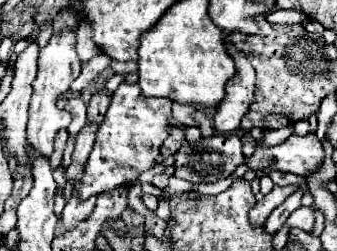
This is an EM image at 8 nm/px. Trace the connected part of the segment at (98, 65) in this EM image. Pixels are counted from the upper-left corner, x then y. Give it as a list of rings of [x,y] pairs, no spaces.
[[[93,57],[87,63],[83,63],[81,65],[81,75],[71,83],[69,91],[81,91],[81,89],[85,89],[105,67],[109,67],[109,63],[111,63],[109,57]]]

